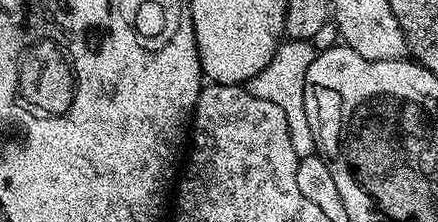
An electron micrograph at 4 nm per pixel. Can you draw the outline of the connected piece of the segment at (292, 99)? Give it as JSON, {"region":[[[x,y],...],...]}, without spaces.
{"region":[[[286,39],[275,50],[271,62],[255,74],[248,82],[248,89],[255,98],[267,98],[267,102],[275,102],[279,110],[289,120],[289,133],[291,134],[291,146],[295,146],[295,154],[298,158],[312,156],[315,152],[313,135],[311,134],[311,122],[307,122],[307,110],[305,109],[305,79],[311,62],[315,62],[318,51],[313,48],[310,41]]]}

